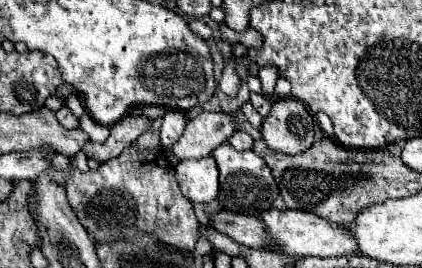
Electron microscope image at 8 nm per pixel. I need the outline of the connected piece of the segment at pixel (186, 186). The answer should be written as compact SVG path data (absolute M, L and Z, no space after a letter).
M213 156L201 160L179 160L175 176L185 198L191 202L211 202L219 192L219 170Z

